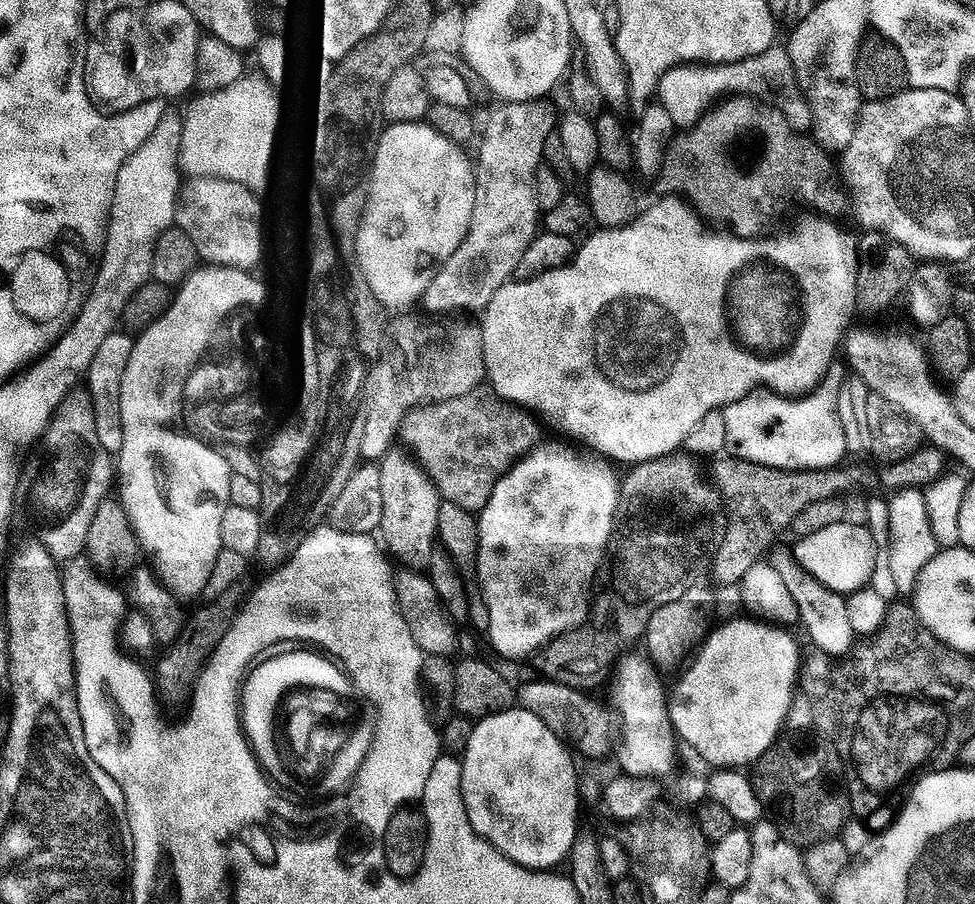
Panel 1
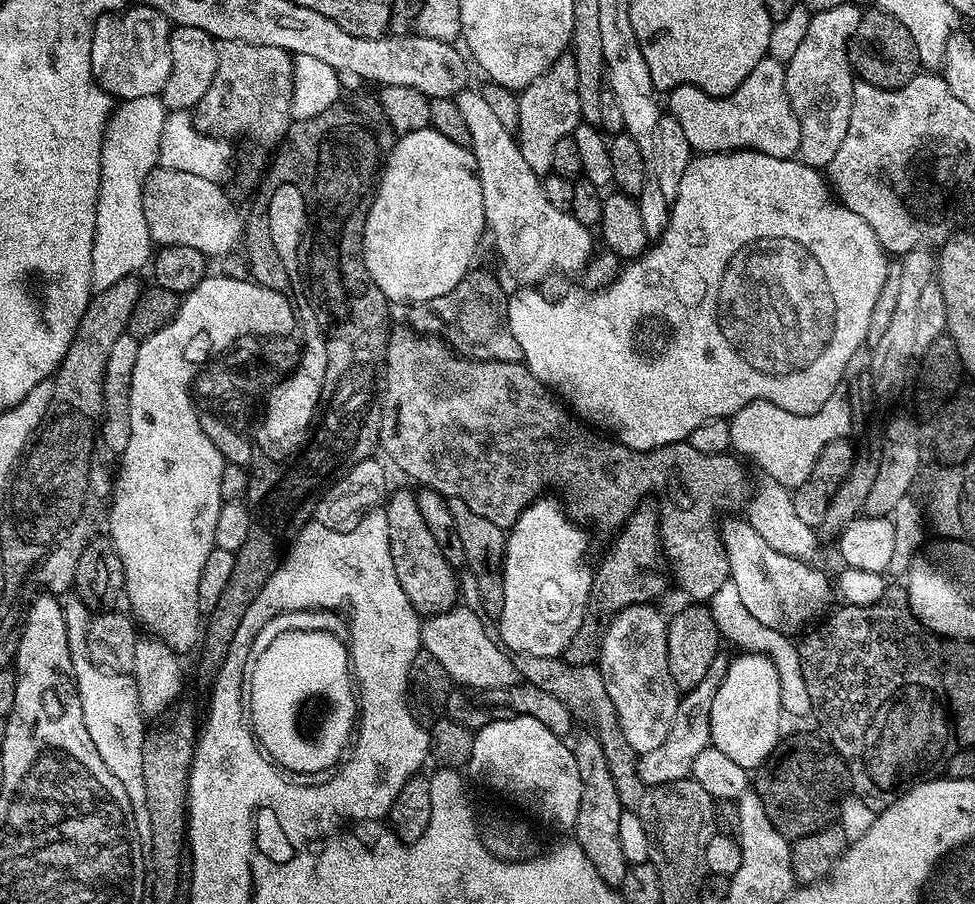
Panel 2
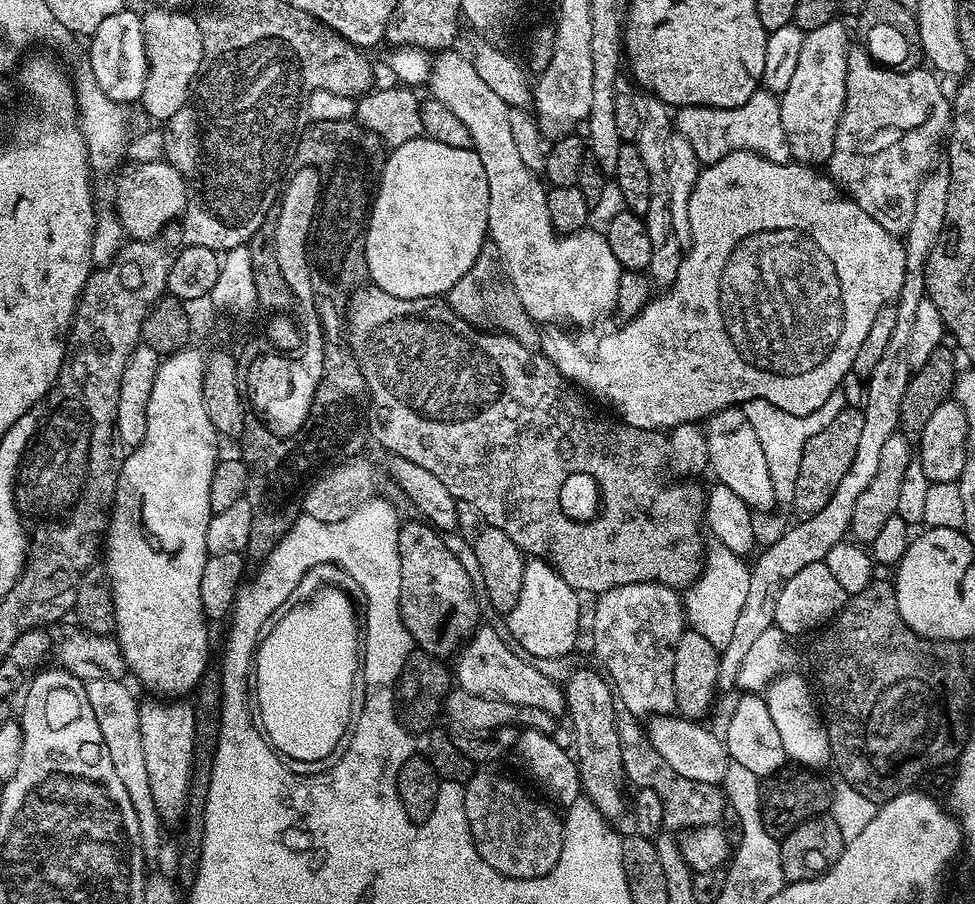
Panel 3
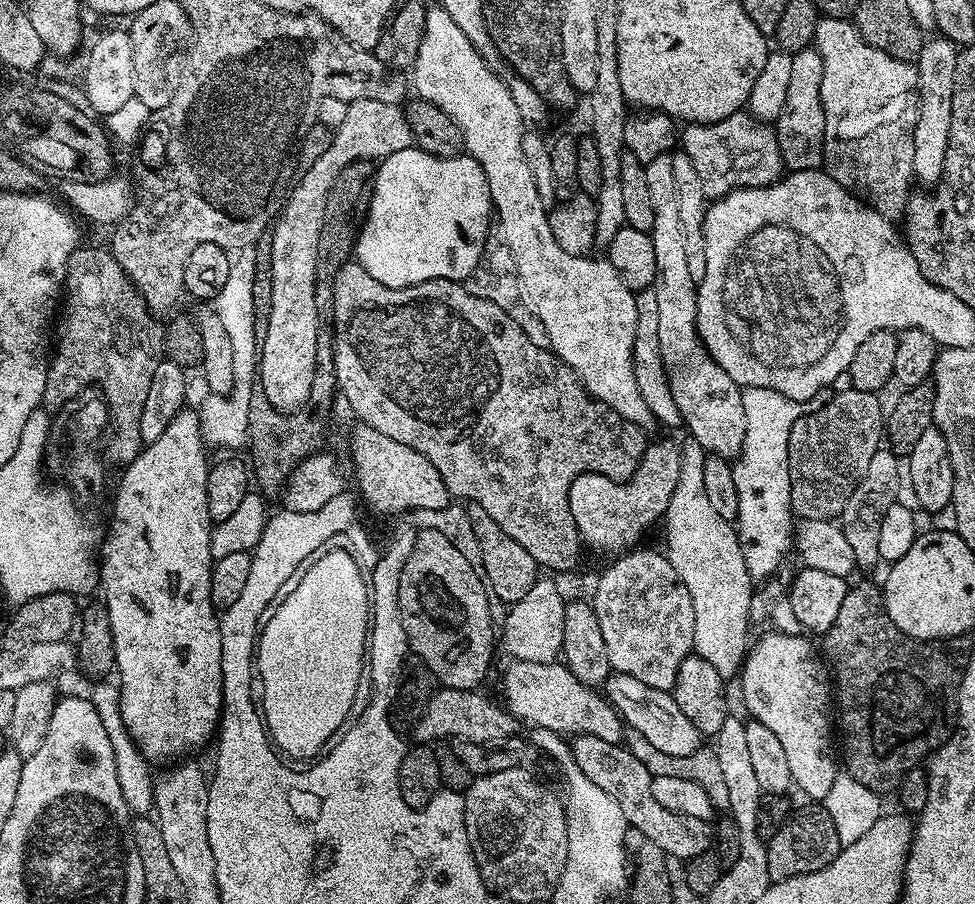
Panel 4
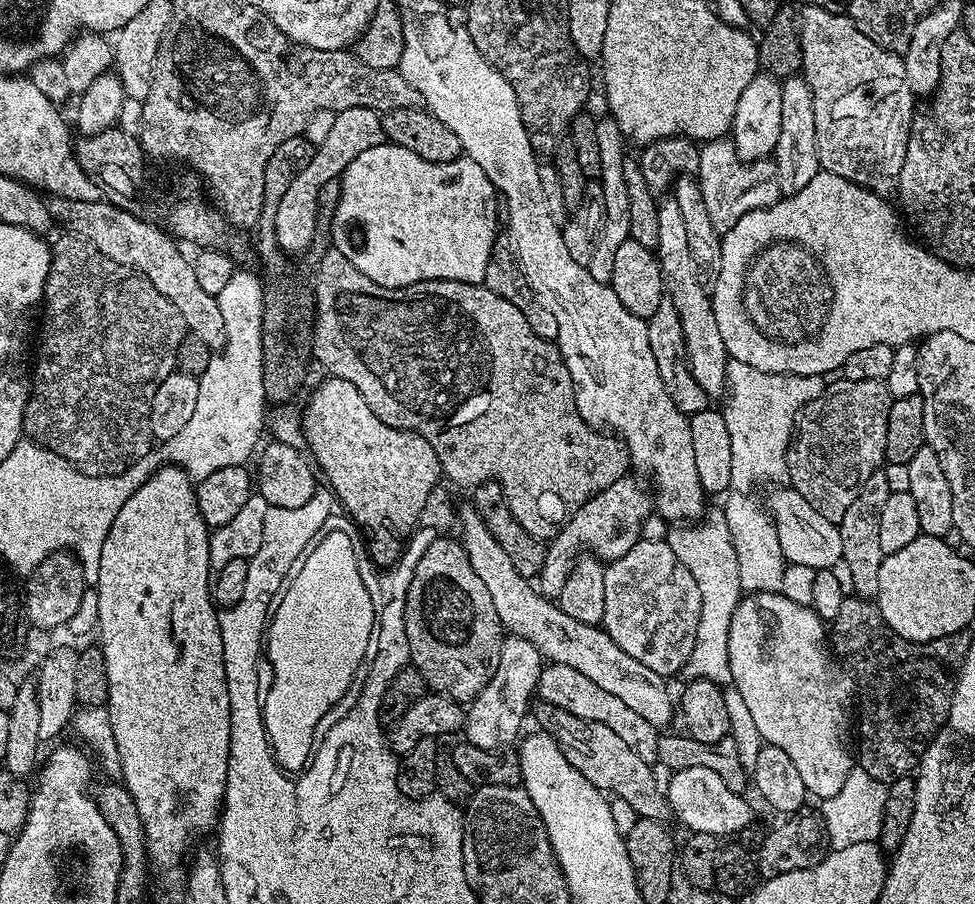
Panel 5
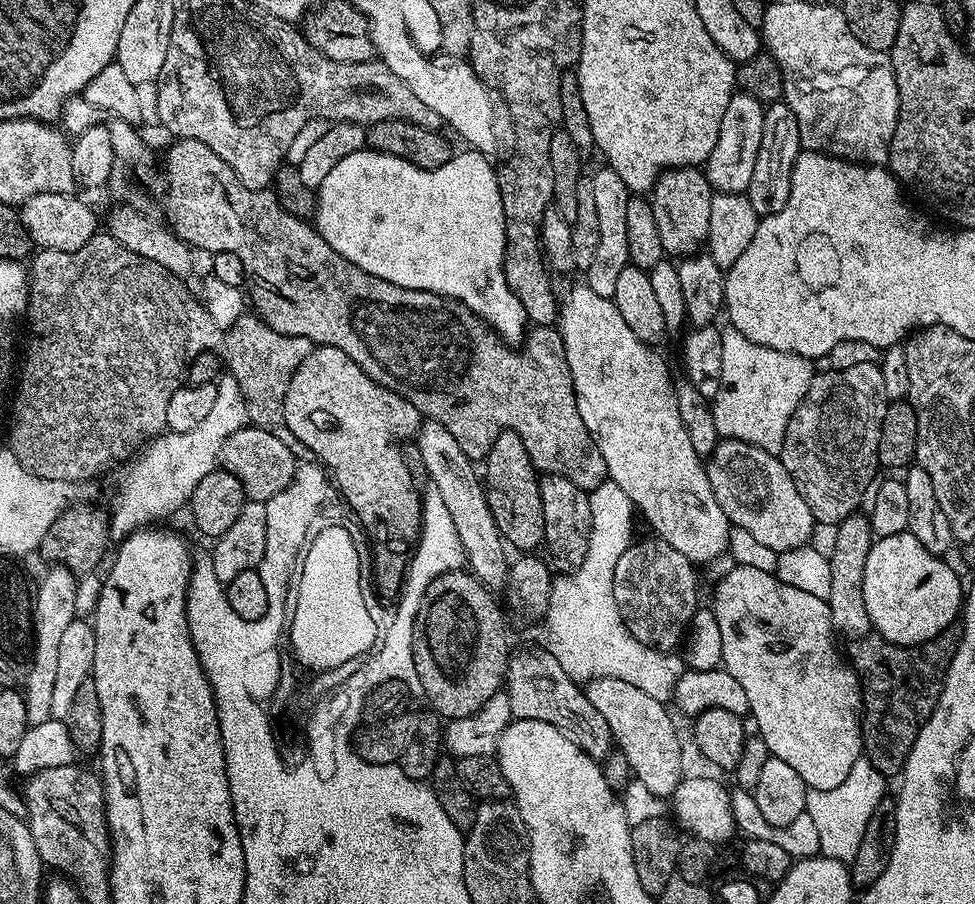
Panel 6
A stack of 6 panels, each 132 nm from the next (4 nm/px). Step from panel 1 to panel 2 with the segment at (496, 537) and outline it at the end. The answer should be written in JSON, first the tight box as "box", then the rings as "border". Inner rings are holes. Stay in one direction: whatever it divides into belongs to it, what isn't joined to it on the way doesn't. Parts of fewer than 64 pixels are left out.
{"box":[498,498,593,657],"border":[[[537,498],[525,508],[523,514],[516,519],[510,531],[507,533],[504,541],[504,597],[502,598],[502,614],[498,617],[500,624],[500,636],[498,632],[498,640],[501,645],[509,653],[522,655],[546,655],[559,657],[564,649],[568,647],[570,638],[574,638],[574,634],[578,630],[578,626],[582,626],[582,614],[588,605],[588,591],[592,589],[593,569],[588,568],[588,564],[584,561],[584,555],[588,552],[588,536],[575,524],[572,520],[564,517],[564,512],[552,500],[544,500],[545,498]]]}

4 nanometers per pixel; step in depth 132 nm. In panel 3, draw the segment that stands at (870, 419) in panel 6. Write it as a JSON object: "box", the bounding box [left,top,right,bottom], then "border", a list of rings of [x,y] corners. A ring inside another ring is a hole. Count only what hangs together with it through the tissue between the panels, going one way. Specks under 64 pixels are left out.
{"box":[791,406,863,521],"border":[[[845,406],[818,434],[808,439],[808,445],[804,447],[802,454],[802,466],[798,470],[798,482],[794,482],[794,498],[792,499],[791,511],[796,511],[797,521],[809,520],[830,502],[834,490],[838,490],[838,482],[842,482],[842,474],[850,470],[854,462],[854,450],[858,450],[858,434],[862,434],[863,411],[859,407]]]}

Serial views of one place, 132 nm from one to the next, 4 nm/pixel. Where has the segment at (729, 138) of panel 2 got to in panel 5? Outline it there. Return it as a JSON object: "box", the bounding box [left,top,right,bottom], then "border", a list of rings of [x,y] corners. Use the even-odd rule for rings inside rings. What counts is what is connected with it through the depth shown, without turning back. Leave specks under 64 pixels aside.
{"box":[694,138,781,234],"border":[[[721,138],[719,140],[705,140],[699,145],[700,157],[694,176],[700,181],[702,190],[702,202],[706,206],[706,214],[710,214],[710,222],[716,227],[717,233],[723,234],[733,228],[746,214],[750,214],[759,208],[768,208],[781,199],[780,187],[776,174],[775,163],[771,159],[766,160],[740,160],[736,148],[731,139]]]}

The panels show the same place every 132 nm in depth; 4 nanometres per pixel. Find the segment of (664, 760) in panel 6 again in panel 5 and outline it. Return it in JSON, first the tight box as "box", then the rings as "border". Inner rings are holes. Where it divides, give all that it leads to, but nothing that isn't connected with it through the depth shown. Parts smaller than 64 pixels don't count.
{"box":[538,663,657,762],"border":[[[545,663],[540,669],[538,696],[543,703],[553,704],[555,708],[566,710],[578,718],[597,720],[610,726],[610,730],[614,730],[614,734],[618,734],[618,738],[622,738],[622,742],[626,742],[626,746],[630,746],[630,750],[638,753],[643,760],[649,762],[656,760],[657,728],[650,722],[646,722],[646,718],[634,714],[634,710],[630,710],[630,706],[626,706],[626,702],[622,702],[622,698],[602,690],[602,686],[598,686],[598,682],[590,682],[590,678],[586,678],[586,674],[578,674],[578,670],[573,670],[570,666]]]}

